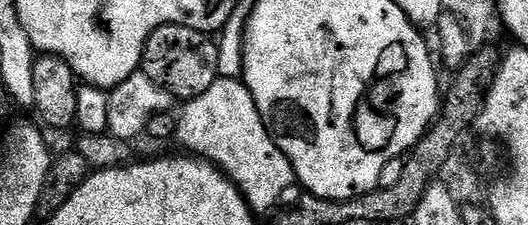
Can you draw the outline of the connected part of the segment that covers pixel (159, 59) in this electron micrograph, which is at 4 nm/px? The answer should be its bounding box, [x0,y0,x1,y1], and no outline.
[142,22,220,99]

